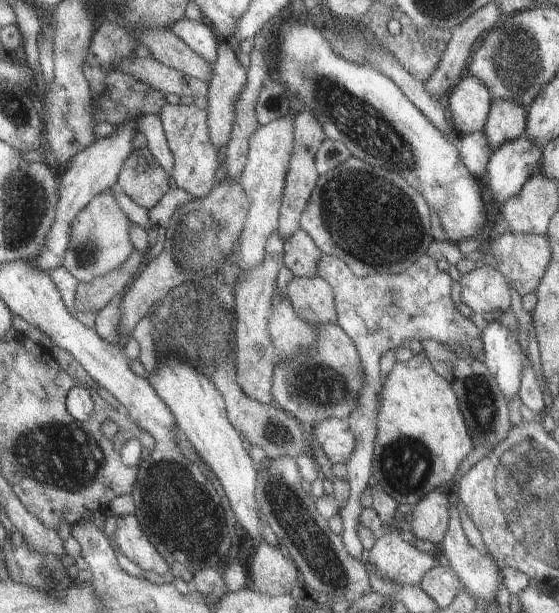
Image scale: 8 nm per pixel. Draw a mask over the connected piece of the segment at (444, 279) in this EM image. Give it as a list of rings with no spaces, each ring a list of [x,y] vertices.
[[[302,229],[285,239],[284,263],[293,277],[312,277],[314,275],[326,280],[333,289],[338,324],[354,342],[358,350],[365,381],[354,411],[346,417],[350,431],[357,439],[354,451],[346,460],[348,470],[349,498],[339,511],[343,521],[342,538],[346,551],[356,559],[362,558],[364,547],[359,538],[361,513],[365,508],[361,497],[369,487],[371,476],[371,459],[373,445],[377,436],[377,411],[379,394],[383,386],[380,376],[380,357],[388,350],[409,347],[409,340],[420,341],[432,339],[450,346],[462,346],[483,359],[482,331],[466,316],[460,314],[450,291],[455,285],[448,272],[438,270],[437,259],[424,254],[408,269],[397,274],[354,275],[345,261],[339,257],[322,254],[314,240]]]

